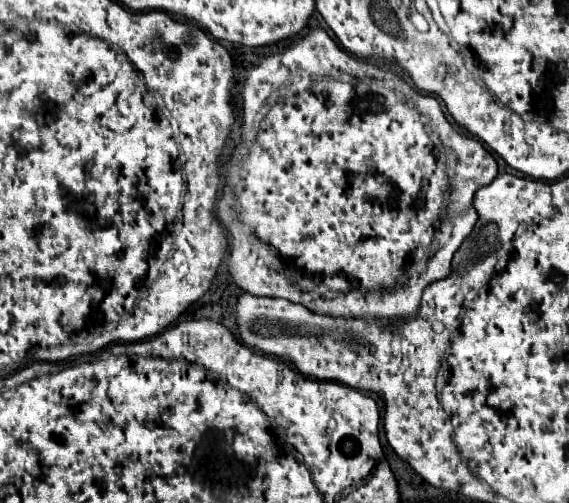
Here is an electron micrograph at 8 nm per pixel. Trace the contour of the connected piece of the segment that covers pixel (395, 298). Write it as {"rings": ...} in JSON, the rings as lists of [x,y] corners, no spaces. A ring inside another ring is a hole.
{"rings":[[[320,27],[312,29],[306,37],[300,37],[298,41],[290,43],[280,53],[268,55],[258,65],[248,67],[248,75],[246,75],[246,80],[242,84],[240,96],[242,100],[242,143],[236,145],[234,153],[230,155],[230,159],[228,159],[228,163],[224,167],[226,183],[224,183],[222,195],[220,195],[218,205],[216,205],[216,217],[226,227],[226,231],[230,233],[230,241],[232,241],[232,247],[230,247],[230,253],[228,253],[228,271],[230,271],[234,283],[240,289],[244,289],[244,291],[248,291],[248,293],[252,293],[256,297],[282,297],[282,299],[288,299],[292,303],[302,303],[312,313],[328,315],[328,317],[348,317],[348,319],[370,317],[370,319],[380,321],[380,323],[388,323],[388,319],[390,321],[396,319],[396,323],[402,323],[406,319],[410,321],[412,317],[416,317],[418,311],[420,311],[422,291],[426,289],[426,285],[436,283],[440,279],[446,279],[452,273],[452,257],[458,251],[460,243],[470,235],[470,231],[474,229],[474,225],[478,221],[478,213],[472,207],[474,195],[476,195],[476,191],[480,187],[490,185],[492,179],[496,179],[496,175],[498,175],[496,159],[484,149],[484,145],[480,141],[462,135],[458,131],[458,127],[452,125],[446,119],[446,115],[444,115],[444,111],[442,111],[442,107],[440,107],[440,103],[438,103],[438,99],[434,95],[420,93],[413,86],[407,84],[405,79],[400,77],[398,73],[394,73],[392,69],[388,71],[388,69],[380,67],[378,63],[370,63],[366,59],[358,59],[354,55],[348,55]],[[396,83],[400,85],[400,89],[406,95],[396,91]],[[416,109],[424,111],[424,115],[428,119],[432,119],[432,129],[430,129],[428,123],[422,121],[422,115]],[[432,131],[436,131],[440,135],[440,139],[444,139],[444,143],[448,143],[448,147],[458,155],[458,164],[449,183],[448,173],[446,173],[446,153],[438,151],[438,147],[436,147],[436,143],[432,139]],[[420,259],[428,259],[428,271],[416,275],[416,279],[412,279],[412,283],[404,283],[404,279],[402,279],[404,277],[404,269],[408,269],[414,261],[420,261]],[[302,275],[312,275],[312,277],[316,275],[316,279],[320,279],[316,283],[318,285],[324,283],[324,287],[330,293],[334,293],[336,297],[320,299],[320,293],[298,291],[298,283],[300,283]]]}

